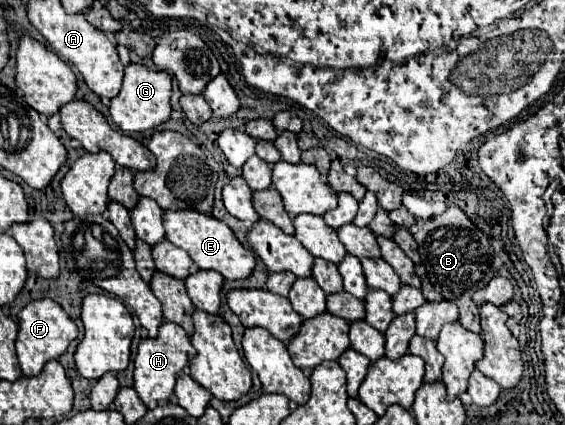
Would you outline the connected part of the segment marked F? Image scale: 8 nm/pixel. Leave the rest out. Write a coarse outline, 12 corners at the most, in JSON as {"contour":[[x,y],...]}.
{"contour":[[51,299],[19,313],[23,375],[67,351],[77,325]]}

